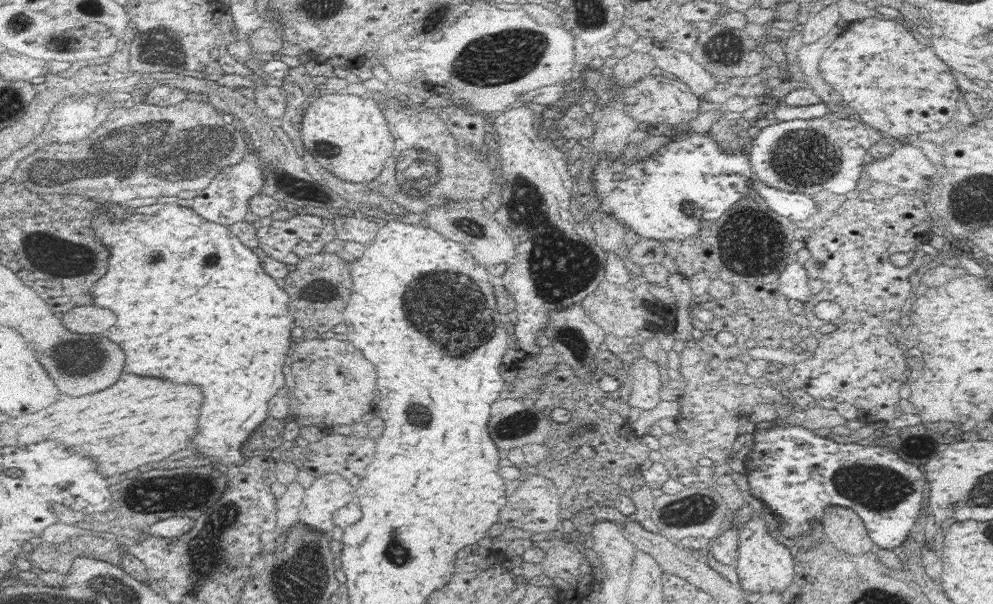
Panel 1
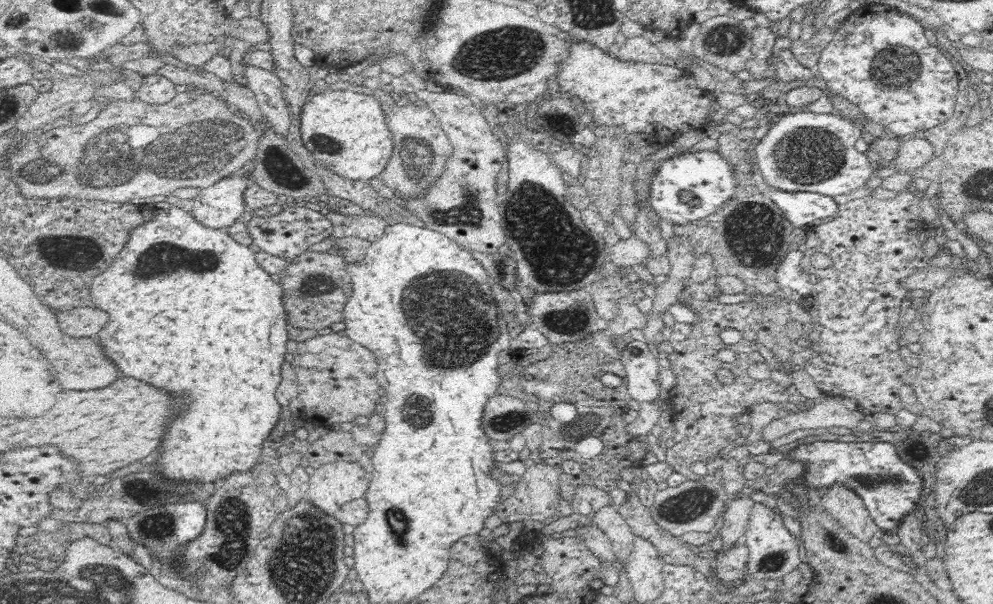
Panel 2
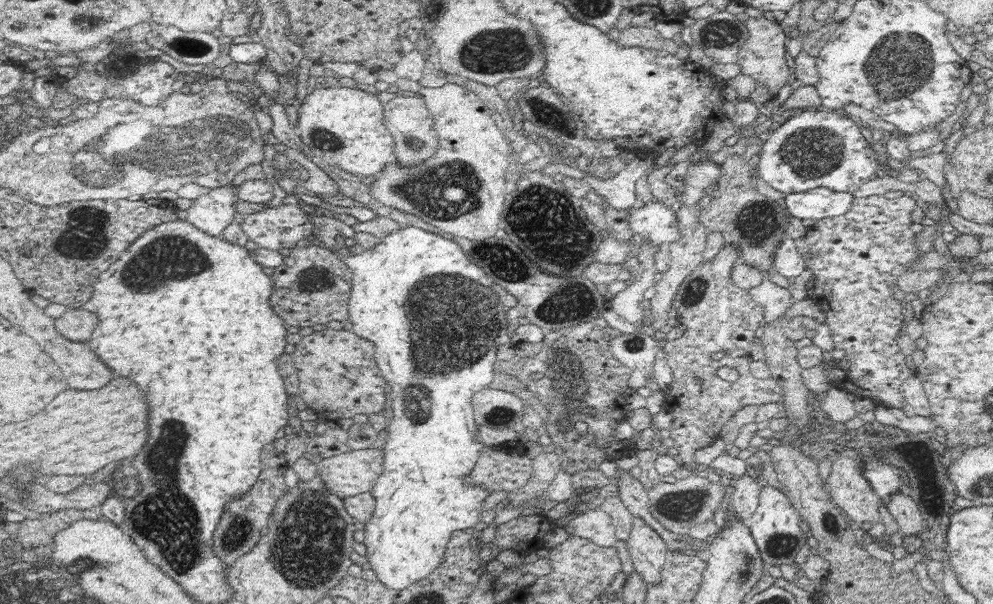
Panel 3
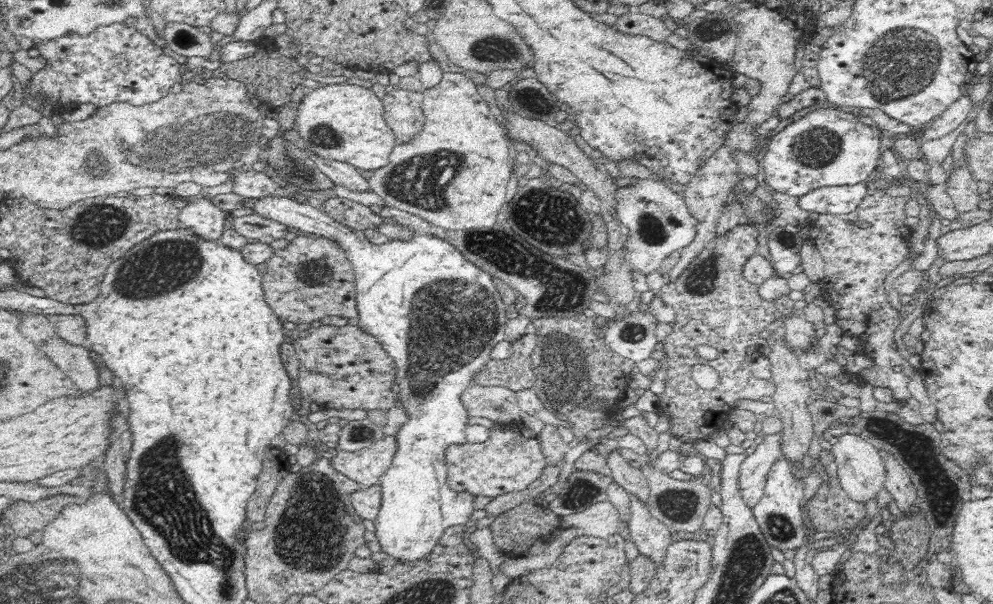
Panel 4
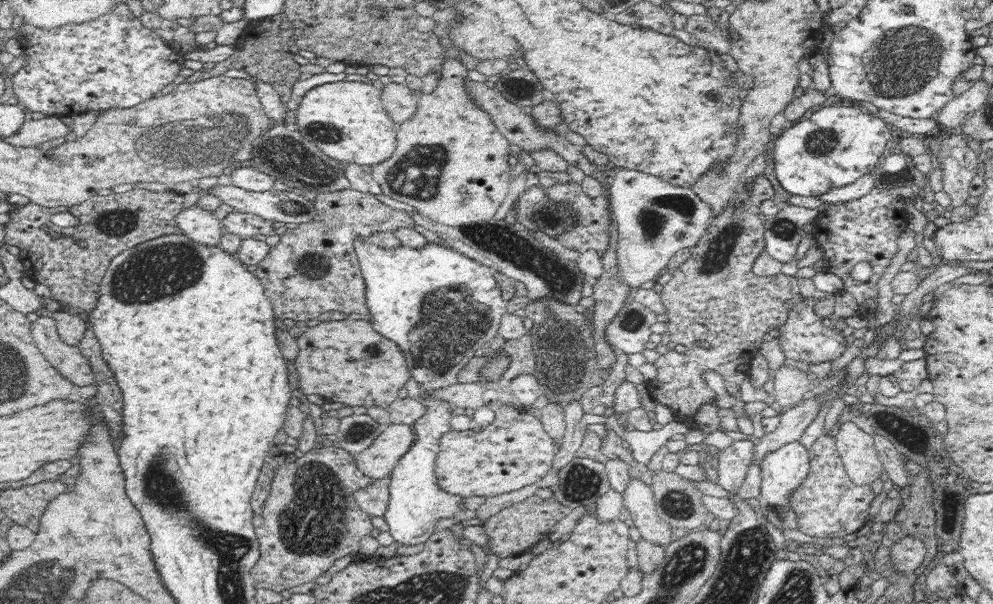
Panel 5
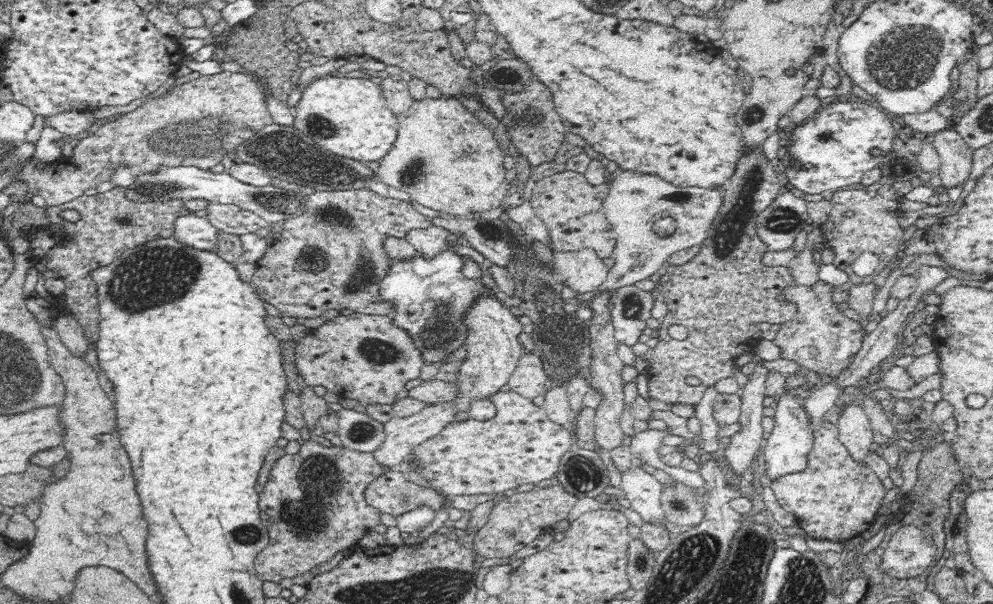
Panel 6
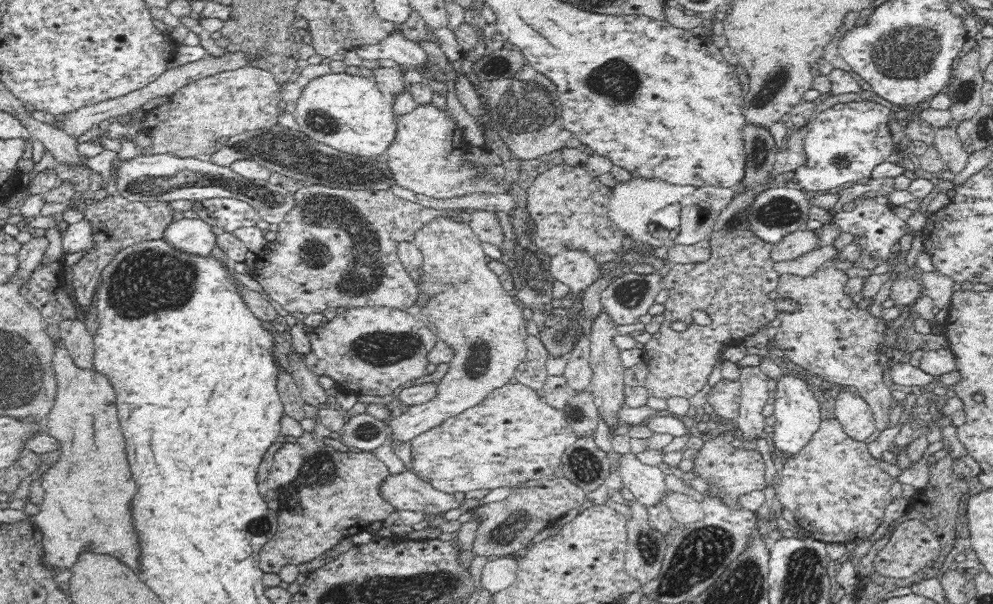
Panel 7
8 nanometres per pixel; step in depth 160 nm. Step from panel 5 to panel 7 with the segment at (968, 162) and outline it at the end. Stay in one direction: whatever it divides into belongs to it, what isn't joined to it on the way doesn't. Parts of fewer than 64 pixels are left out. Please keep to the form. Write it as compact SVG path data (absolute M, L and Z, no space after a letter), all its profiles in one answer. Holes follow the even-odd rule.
M953 126L938 128L934 145L936 145L938 154L945 162L945 168L954 175L958 174L967 165L969 153L964 150L963 143Z

